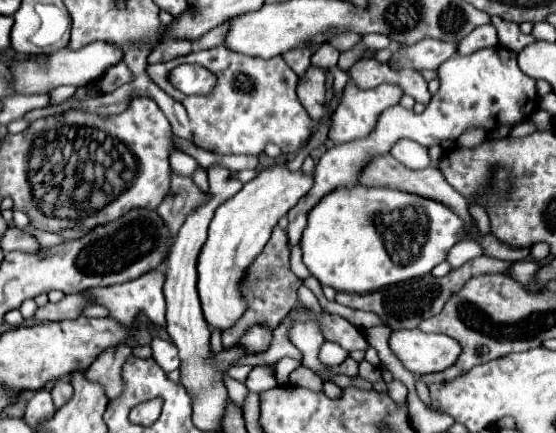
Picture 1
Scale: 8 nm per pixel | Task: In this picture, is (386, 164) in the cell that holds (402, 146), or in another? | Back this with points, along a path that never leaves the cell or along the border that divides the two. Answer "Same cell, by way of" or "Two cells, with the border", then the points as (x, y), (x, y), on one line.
Two cells, with the border (390, 152), (397, 161), (400, 161), (409, 169), (426, 169), (430, 166)

